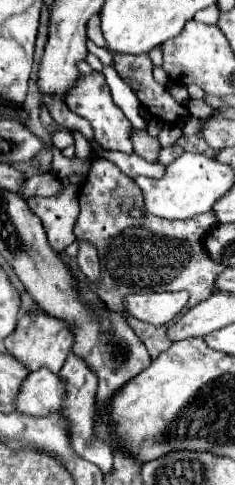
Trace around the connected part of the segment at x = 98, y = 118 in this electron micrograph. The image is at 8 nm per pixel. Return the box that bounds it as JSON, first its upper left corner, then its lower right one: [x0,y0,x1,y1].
[64,71,134,153]

